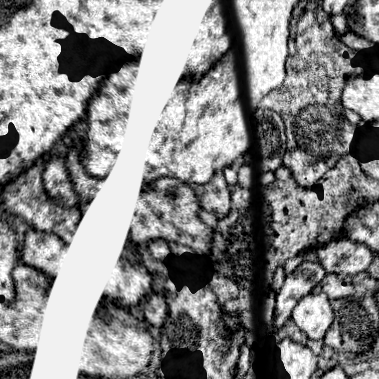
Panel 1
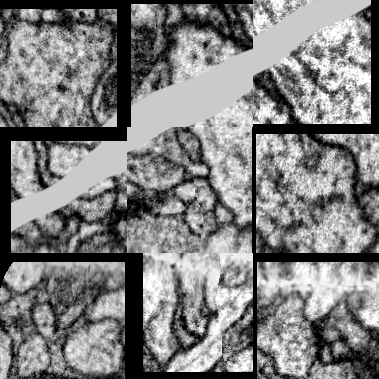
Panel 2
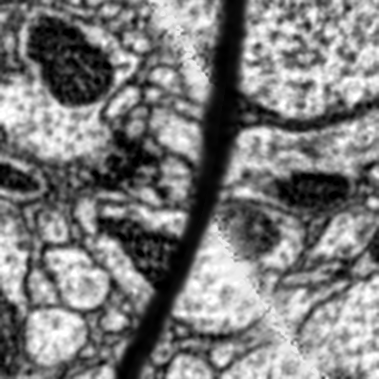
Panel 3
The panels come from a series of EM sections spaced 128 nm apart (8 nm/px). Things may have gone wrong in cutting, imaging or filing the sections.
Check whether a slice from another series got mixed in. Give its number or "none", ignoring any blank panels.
3

